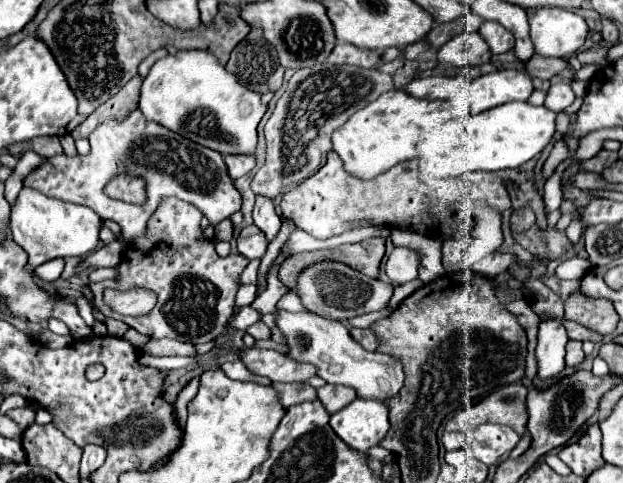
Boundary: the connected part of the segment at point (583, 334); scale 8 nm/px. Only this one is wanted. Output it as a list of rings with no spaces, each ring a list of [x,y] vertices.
[[[562,320],[562,322],[564,322],[564,328],[568,330],[568,338],[572,338],[572,340],[580,340],[580,342],[584,342],[584,340],[602,342],[602,336],[600,336],[598,332],[594,332],[594,330],[590,330],[590,328],[584,328],[582,324],[572,322],[572,320]]]

